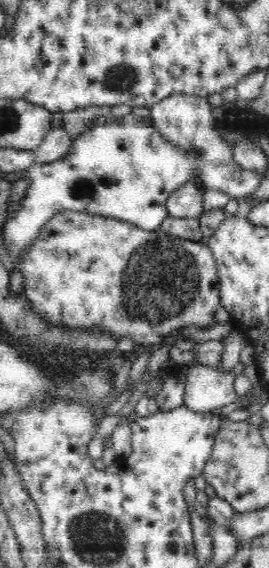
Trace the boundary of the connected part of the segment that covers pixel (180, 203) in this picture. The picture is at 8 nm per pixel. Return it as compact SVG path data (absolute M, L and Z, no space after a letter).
M194 182L178 188L169 196L167 213L175 219L200 218L203 209L204 190Z

